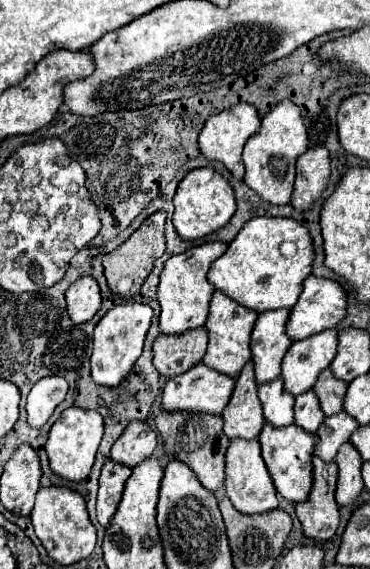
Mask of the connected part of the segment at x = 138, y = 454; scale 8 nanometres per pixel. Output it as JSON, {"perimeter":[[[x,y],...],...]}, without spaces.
{"perimeter":[[[131,421],[111,447],[111,459],[127,467],[135,467],[153,453],[155,445],[157,437],[153,429],[143,421]]]}

